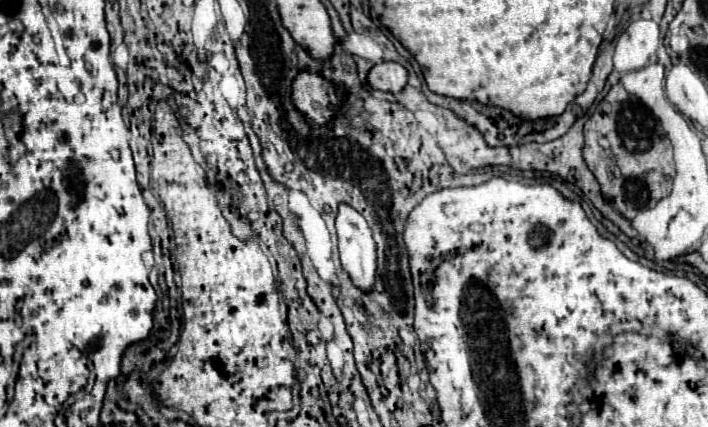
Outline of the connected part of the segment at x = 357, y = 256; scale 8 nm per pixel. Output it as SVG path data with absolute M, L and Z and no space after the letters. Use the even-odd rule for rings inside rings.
M349 205L339 207L337 215L337 235L339 235L339 255L341 265L349 273L355 287L369 293L375 285L377 269L377 247L373 233L361 213Z

